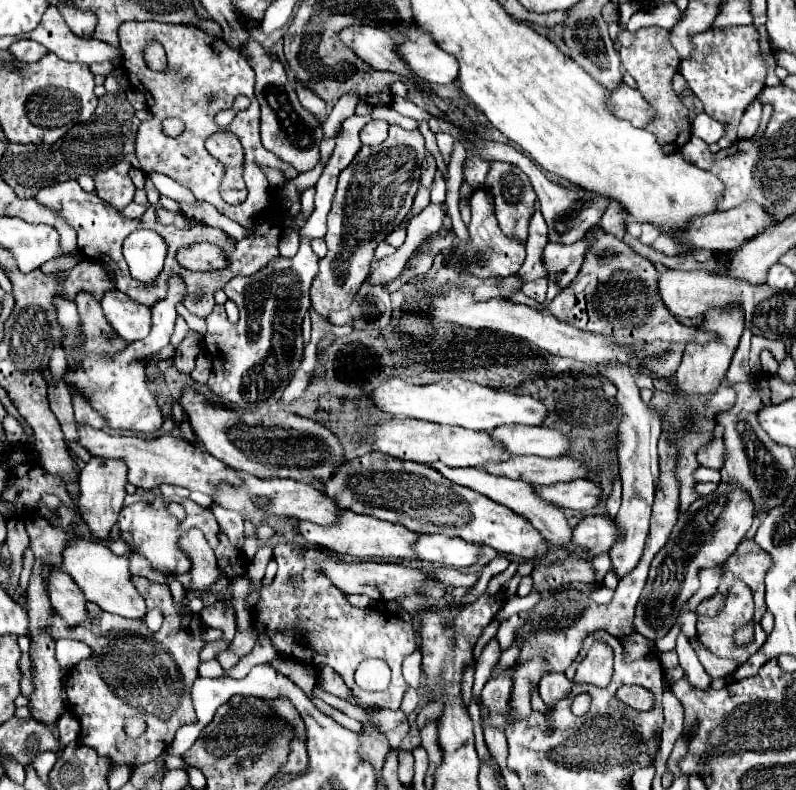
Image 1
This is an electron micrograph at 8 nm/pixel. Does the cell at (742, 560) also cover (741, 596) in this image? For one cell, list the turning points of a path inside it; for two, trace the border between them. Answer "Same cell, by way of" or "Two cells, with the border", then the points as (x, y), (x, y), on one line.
Two cells, with the border (707, 615), (711, 617), (719, 615), (724, 609), (726, 598), (730, 595), (733, 585), (739, 582), (744, 583), (754, 594), (756, 617)

